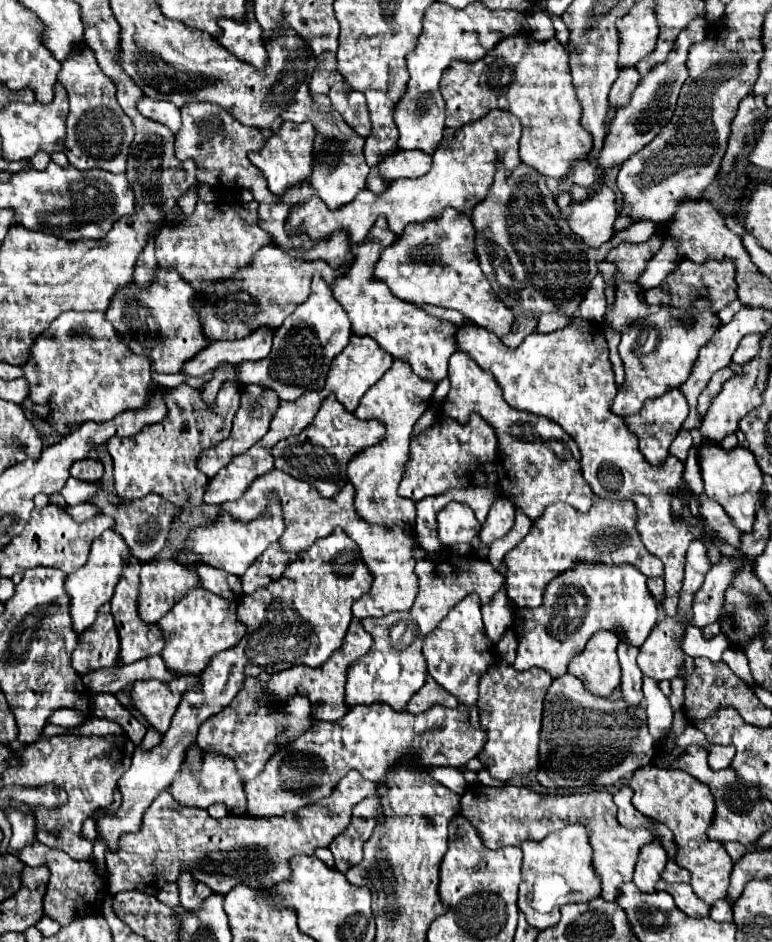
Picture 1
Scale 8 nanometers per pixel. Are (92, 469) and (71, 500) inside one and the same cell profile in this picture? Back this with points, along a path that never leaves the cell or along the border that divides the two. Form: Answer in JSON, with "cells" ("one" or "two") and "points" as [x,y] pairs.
{"cells":"two","points":[[70,476],[72,478],[77,478],[79,481],[82,482],[100,483]]}

